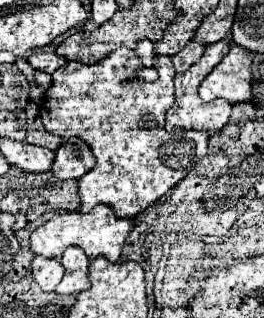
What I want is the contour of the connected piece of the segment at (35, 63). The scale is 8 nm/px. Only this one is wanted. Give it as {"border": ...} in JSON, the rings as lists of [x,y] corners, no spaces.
{"border":[[[33,51],[27,57],[27,61],[33,69],[41,69],[45,73],[53,73],[55,69],[59,69],[65,63],[65,59],[59,57],[55,51]]]}

